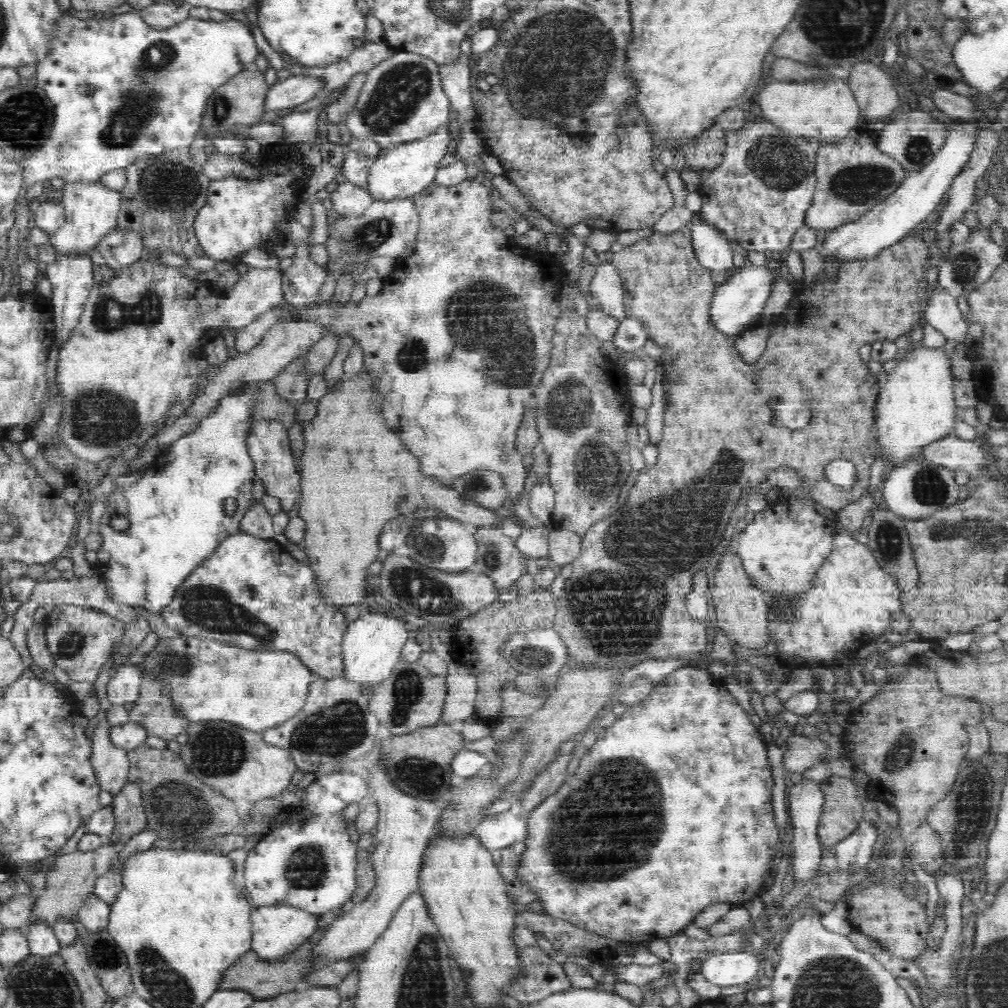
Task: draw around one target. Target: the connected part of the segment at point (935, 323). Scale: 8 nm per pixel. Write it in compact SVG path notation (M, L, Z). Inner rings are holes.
M939 284L932 290L925 307L927 324L941 332L948 341L970 343L966 332L968 323L957 305L957 297L950 296Z

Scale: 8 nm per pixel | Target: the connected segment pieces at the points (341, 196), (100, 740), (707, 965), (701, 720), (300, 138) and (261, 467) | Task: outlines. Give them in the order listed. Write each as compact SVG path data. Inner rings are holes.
M348 180L339 184L330 198L333 202L333 211L340 216L354 217L362 216L368 206L375 201L366 188L357 187Z
M101 719L92 730L90 762L94 775L98 777L98 786L114 796L128 782L130 759L127 750L119 749L110 742L108 732L111 727Z
M746 952L712 953L704 960L701 973L704 978L718 987L730 987L750 983L761 976L760 956Z
M684 666L675 670L672 674L664 677L659 684L655 684L650 694L637 702L636 704L627 706L626 711L622 714L622 718L618 719L610 728L604 728L597 731L597 739L592 748L586 751L586 754L581 758L579 767L573 775L570 775L564 784L558 790L544 799L536 808L533 808L526 816L528 834L523 840L525 842L525 849L521 856L521 863L517 870L518 878L521 878L527 887L537 894L537 902L535 908L539 909L545 914L548 914L559 920L564 920L574 924L578 928L582 928L588 932L598 935L603 935L612 940L623 941L629 944L646 944L656 939L668 939L678 933L682 933L688 926L693 924L693 921L698 917L707 906L711 904L720 904L720 902L748 902L752 898L756 898L758 888L762 886L762 882L768 878L770 872L770 862L774 858L775 846L779 839L779 828L775 823L775 816L773 811L773 784L774 779L772 776L772 769L768 762L768 749L769 742L762 740L756 726L752 724L752 720L748 718L748 714L744 708L740 706L736 698L723 686L723 682L719 681L707 669L700 669L694 666ZM592 826L636 826L636 828L592 828Z
M319 109L301 113L289 113L278 118L277 124L283 128L283 140L292 144L319 140L317 136Z
M252 420L247 436L247 452L255 465L255 477L263 483L265 494L280 499L281 509L290 511L301 496L301 472L298 472L297 456L290 445L288 432L276 420Z

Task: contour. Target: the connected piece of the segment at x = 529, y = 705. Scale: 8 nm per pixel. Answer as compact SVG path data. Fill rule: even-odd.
M504 685L502 692L502 706L498 709L502 719L506 717L528 718L534 714L544 703L546 697L538 694L525 694L516 689L515 686Z

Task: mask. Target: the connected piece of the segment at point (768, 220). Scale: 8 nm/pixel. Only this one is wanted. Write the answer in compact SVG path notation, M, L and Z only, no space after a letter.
M761 117L748 119L738 130L729 131L725 141L722 164L710 171L698 190L704 202L699 215L743 253L783 251L790 246L799 228L805 226L805 212L813 202L817 186L815 168L820 143L786 134Z

